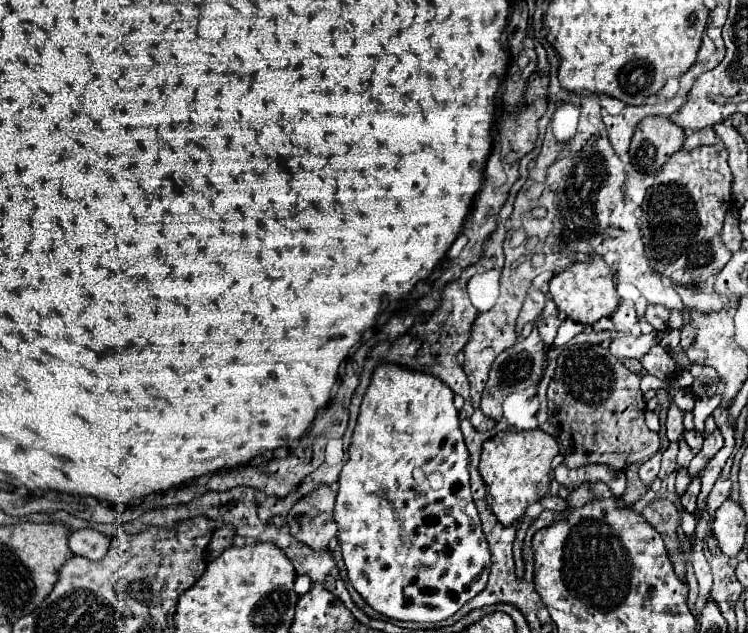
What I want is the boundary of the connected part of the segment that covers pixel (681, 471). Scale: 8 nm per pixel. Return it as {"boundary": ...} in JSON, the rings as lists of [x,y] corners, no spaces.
{"boundary":[[[679,467],[679,469],[677,469],[677,483],[675,483],[675,493],[677,493],[677,495],[683,495],[683,493],[685,493],[685,489],[689,487],[689,483],[691,483],[691,479],[689,479],[687,467]]]}

